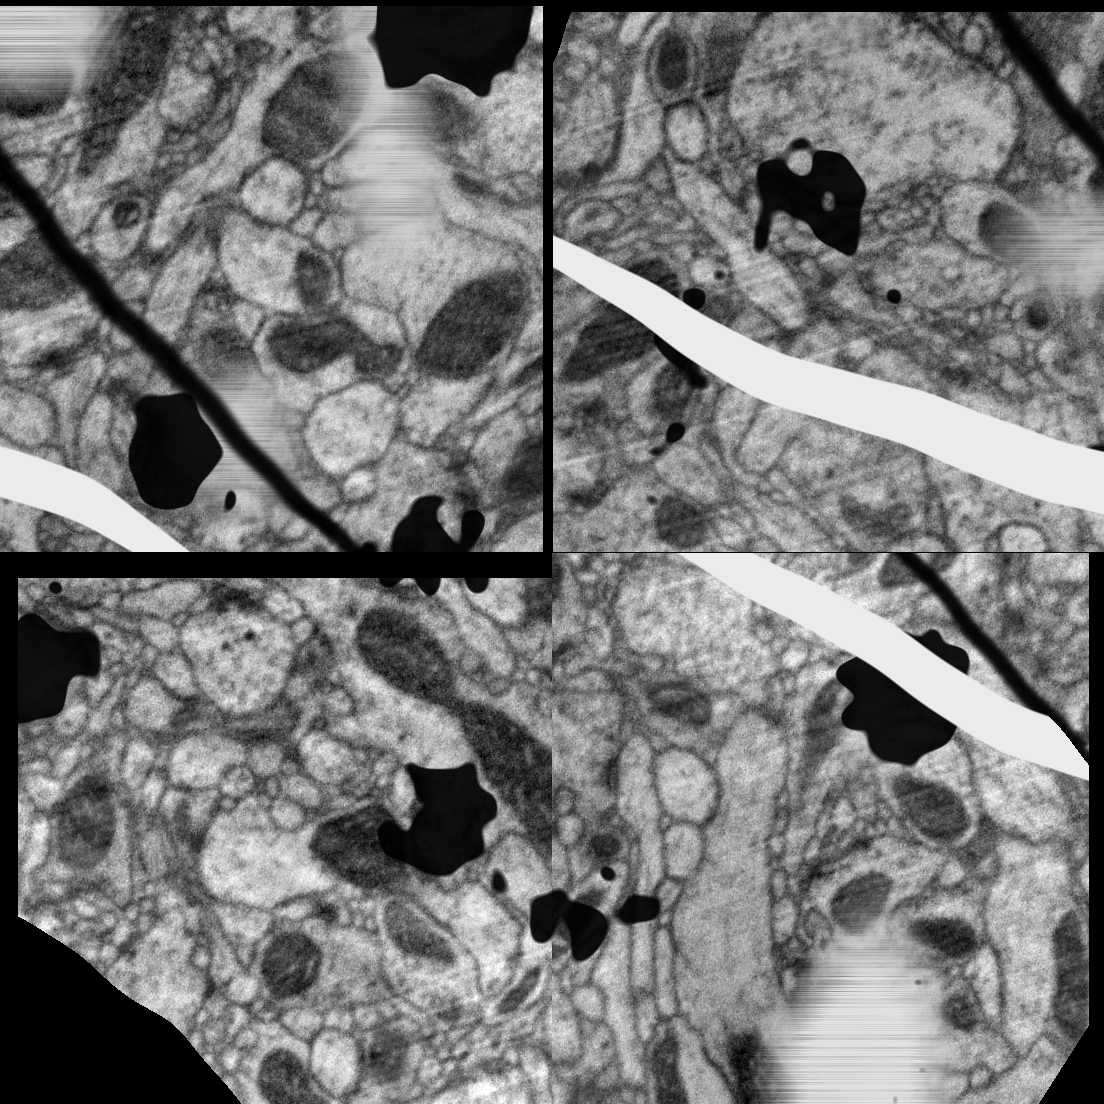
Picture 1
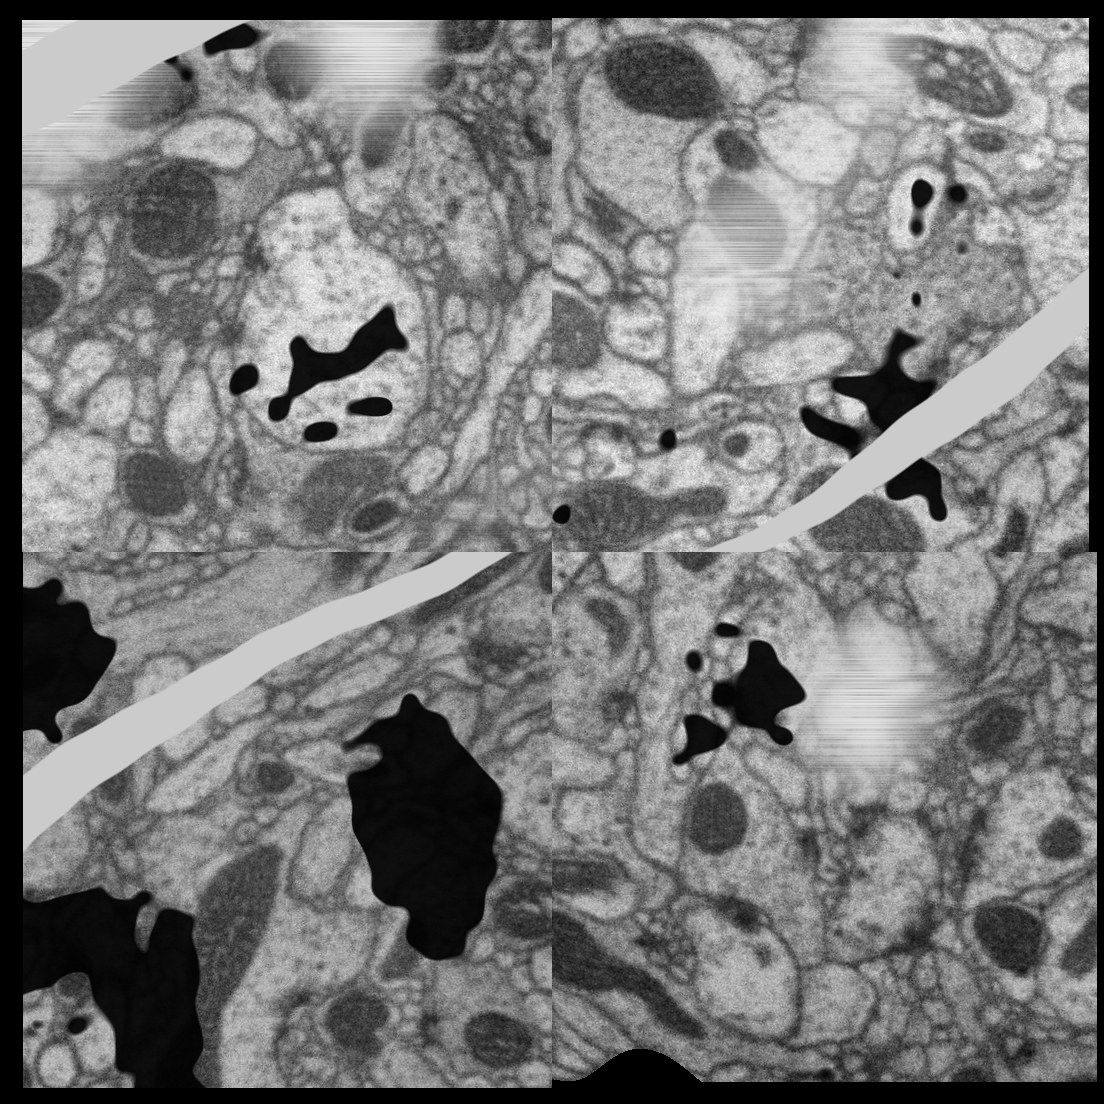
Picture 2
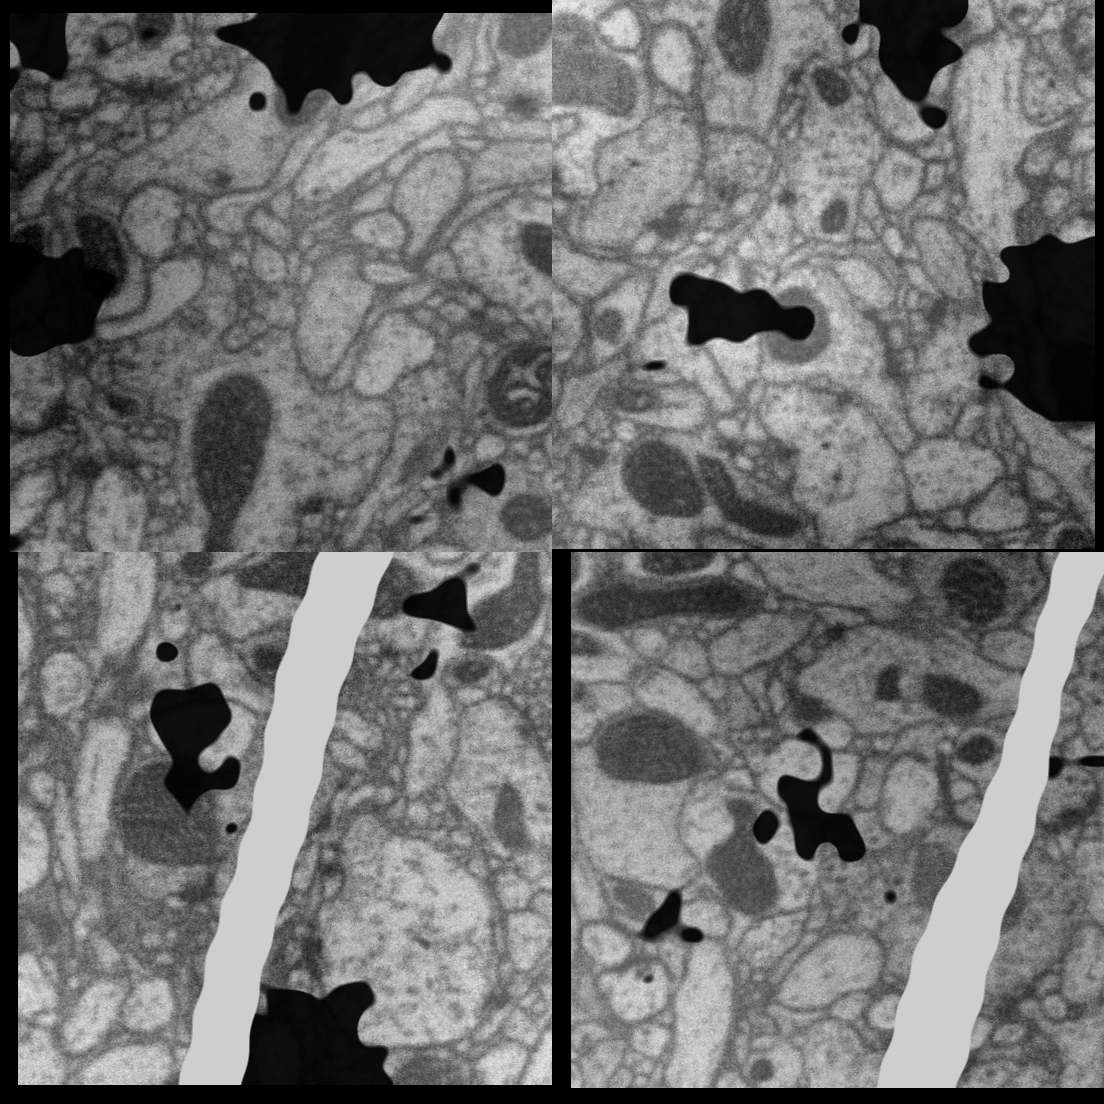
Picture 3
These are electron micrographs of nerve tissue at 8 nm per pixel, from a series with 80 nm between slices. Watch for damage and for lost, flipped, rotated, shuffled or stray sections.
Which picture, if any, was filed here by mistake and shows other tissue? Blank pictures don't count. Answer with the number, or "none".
none

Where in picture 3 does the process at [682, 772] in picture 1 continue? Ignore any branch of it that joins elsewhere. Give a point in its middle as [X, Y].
[153, 212]

